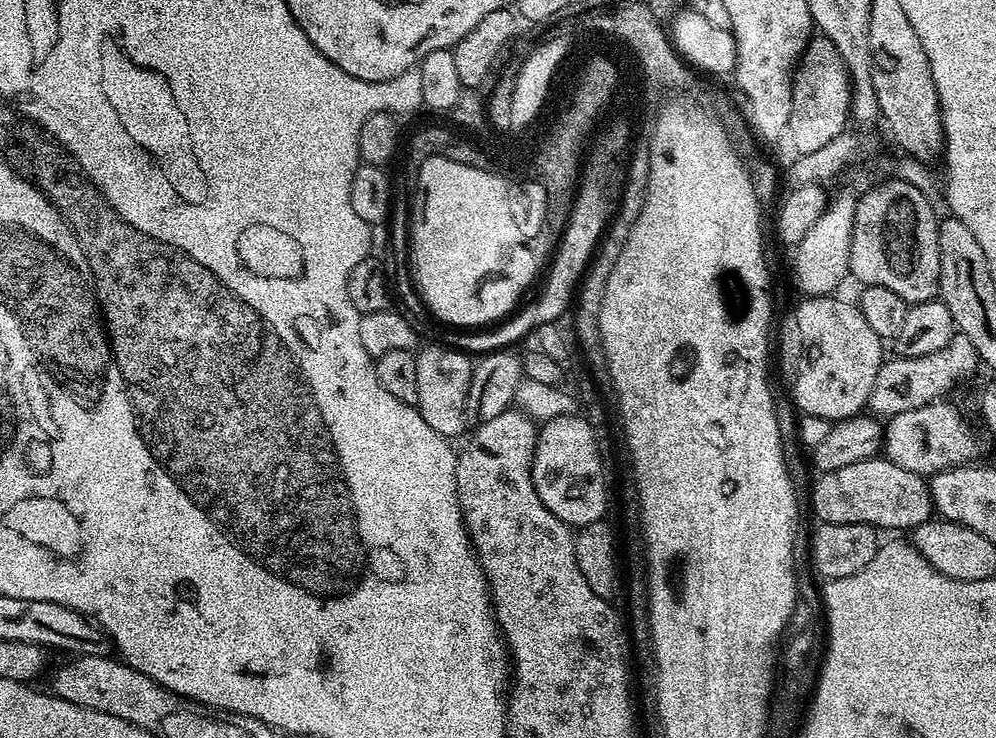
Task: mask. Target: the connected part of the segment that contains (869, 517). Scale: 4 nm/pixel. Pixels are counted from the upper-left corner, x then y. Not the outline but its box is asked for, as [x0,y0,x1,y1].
[812,458,933,530]

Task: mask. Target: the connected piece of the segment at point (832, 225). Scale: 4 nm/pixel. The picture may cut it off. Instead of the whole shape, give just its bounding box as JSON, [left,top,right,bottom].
[795,192,856,297]

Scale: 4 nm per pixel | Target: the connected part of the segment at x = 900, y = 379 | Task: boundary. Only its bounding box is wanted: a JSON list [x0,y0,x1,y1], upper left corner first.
[867,334,980,418]

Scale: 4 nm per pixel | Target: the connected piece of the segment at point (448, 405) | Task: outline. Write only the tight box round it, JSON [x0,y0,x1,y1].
[415,344,473,438]

